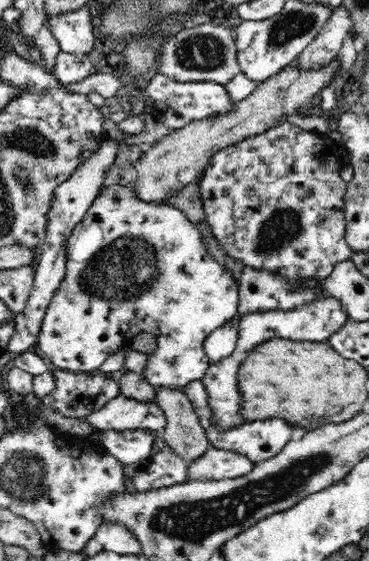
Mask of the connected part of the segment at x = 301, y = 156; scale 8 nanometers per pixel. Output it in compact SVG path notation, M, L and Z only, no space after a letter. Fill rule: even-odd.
M280 119L262 132L253 133L243 140L239 140L234 149L222 151L222 155L213 155L212 161L209 161L206 171L203 172L197 183L207 225L210 226L215 242L222 248L223 254L242 262L246 269L266 270L267 273L278 274L279 277L283 278L283 281L287 282L287 289L290 289L291 293L297 293L298 290L304 289L316 289L320 293L320 283L324 282L326 277L332 273L334 266L347 257L351 258L353 254L346 244L345 234L344 208L348 183L340 177L340 163L338 163L338 157L334 155L339 149L330 139L330 136L324 137L324 134L320 132L306 131L305 128L289 123L286 119Z

